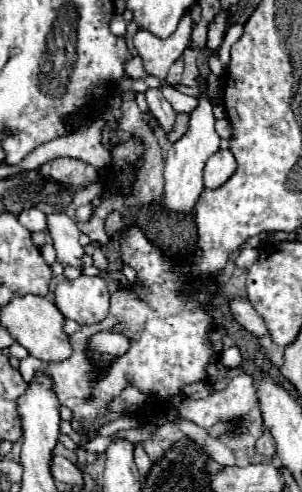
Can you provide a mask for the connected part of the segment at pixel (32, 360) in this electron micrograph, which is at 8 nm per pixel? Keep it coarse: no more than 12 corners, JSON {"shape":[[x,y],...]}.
{"shape":[[28,355],[20,361],[20,373],[26,383],[44,367],[42,361]]}

